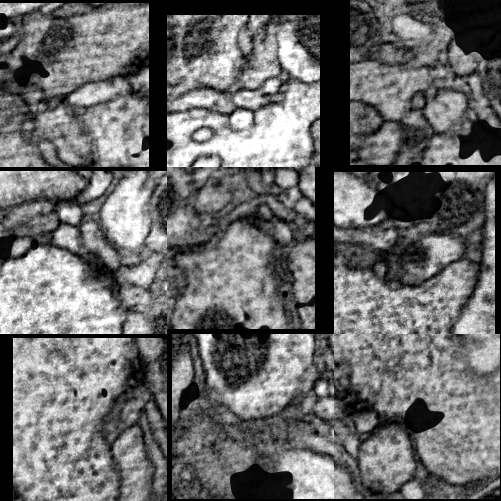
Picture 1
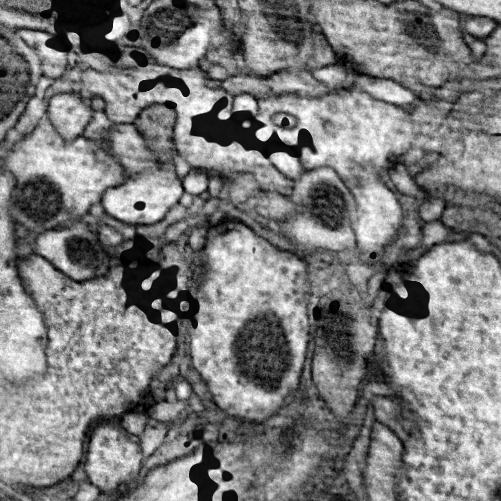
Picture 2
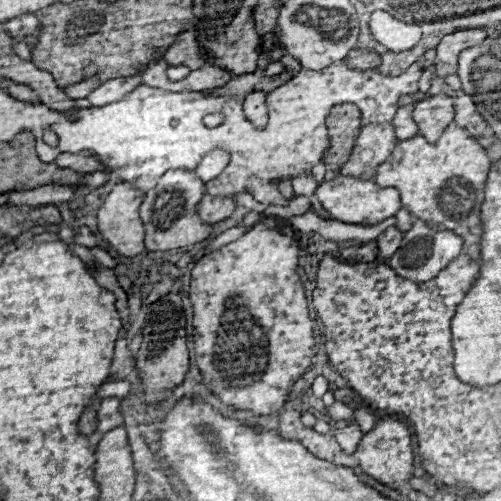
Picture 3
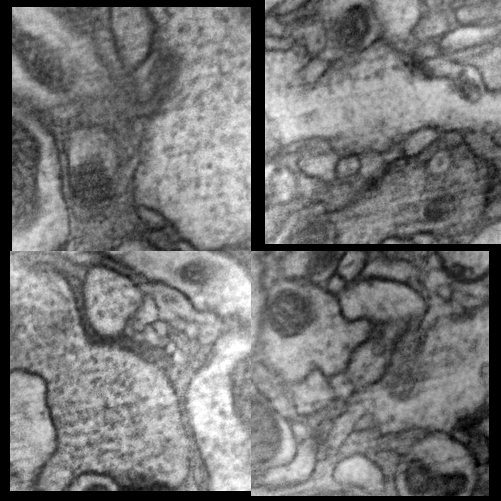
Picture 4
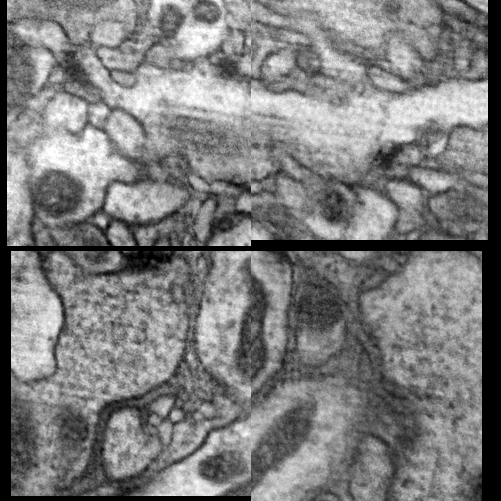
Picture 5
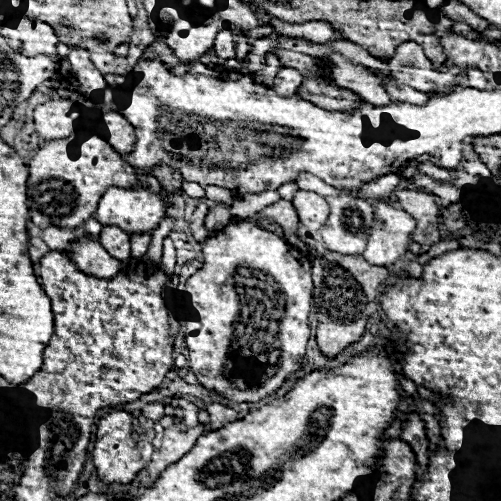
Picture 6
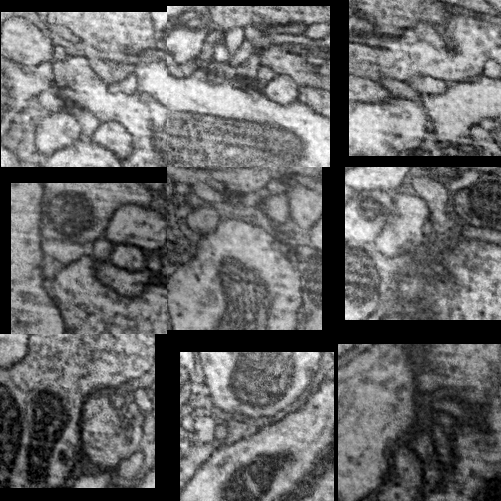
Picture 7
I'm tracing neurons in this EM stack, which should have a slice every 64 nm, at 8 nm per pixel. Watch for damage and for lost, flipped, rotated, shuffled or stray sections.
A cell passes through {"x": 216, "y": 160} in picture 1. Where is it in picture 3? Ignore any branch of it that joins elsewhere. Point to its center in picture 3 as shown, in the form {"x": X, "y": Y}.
{"x": 213, "y": 163}

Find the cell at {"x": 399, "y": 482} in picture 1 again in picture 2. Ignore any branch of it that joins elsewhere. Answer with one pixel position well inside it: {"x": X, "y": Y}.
{"x": 113, "y": 460}

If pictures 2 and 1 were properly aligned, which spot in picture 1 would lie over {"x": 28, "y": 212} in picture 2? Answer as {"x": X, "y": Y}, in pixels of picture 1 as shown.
{"x": 466, "y": 217}

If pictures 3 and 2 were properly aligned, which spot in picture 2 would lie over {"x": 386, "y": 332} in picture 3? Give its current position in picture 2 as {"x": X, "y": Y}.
{"x": 114, "y": 332}

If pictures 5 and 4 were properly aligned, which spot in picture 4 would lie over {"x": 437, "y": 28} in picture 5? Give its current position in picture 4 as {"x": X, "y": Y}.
{"x": 478, "y": 189}

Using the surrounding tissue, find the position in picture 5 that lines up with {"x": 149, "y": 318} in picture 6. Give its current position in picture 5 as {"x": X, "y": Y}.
{"x": 159, "y": 313}

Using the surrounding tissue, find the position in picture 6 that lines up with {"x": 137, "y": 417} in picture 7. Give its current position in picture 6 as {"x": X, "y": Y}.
{"x": 149, "y": 430}

